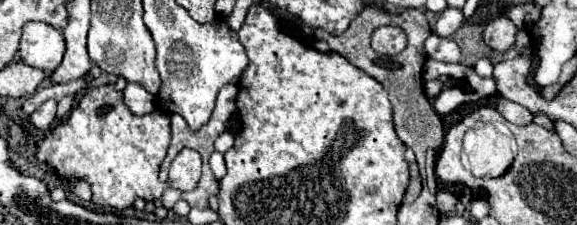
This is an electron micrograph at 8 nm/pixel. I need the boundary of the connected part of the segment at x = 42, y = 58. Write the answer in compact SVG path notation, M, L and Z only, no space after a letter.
M46 23L24 25L20 39L20 57L26 65L52 73L64 57L66 41L60 31Z

